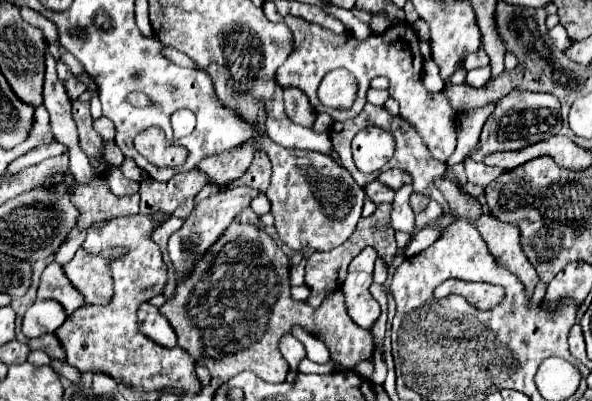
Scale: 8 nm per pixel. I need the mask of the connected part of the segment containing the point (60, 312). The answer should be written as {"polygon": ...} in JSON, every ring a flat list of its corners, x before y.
{"polygon":[[36,300,24,314,22,332,26,338,52,334,66,320,62,304,56,300]]}

